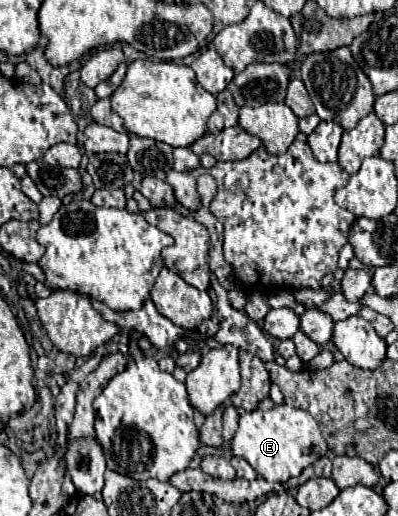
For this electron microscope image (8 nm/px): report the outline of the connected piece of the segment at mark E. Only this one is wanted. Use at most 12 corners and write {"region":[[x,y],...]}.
{"region":[[286,403],[244,413],[230,453],[266,481],[328,451],[318,421]]}

